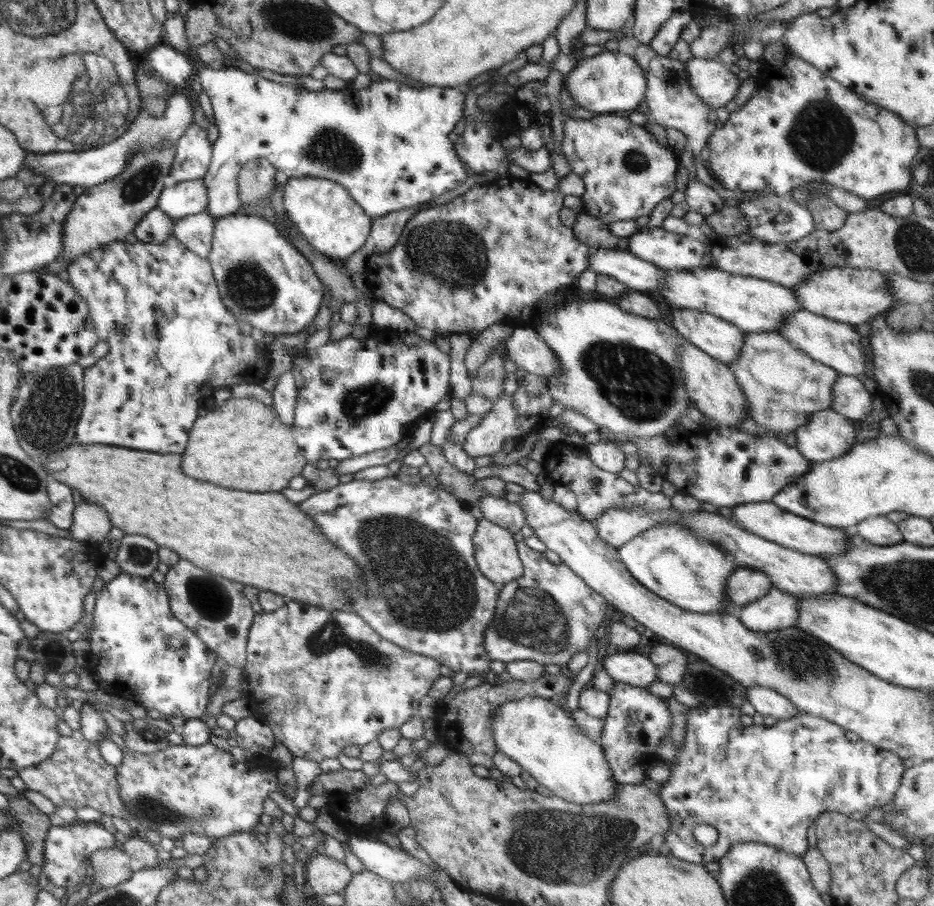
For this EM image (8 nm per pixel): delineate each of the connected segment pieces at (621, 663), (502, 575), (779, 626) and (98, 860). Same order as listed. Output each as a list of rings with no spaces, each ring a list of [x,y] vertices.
[[[619,650],[604,659],[604,670],[614,682],[647,688],[658,682],[658,673],[654,663],[642,654],[629,650]]]
[[[488,519],[478,521],[473,536],[478,570],[498,586],[522,576],[523,564],[513,533]]]
[[[772,587],[762,598],[743,606],[736,613],[750,631],[764,634],[794,627],[798,619],[796,595]]]
[[[115,846],[97,850],[90,860],[94,874],[89,882],[104,888],[115,887],[127,881],[135,869],[131,856]]]

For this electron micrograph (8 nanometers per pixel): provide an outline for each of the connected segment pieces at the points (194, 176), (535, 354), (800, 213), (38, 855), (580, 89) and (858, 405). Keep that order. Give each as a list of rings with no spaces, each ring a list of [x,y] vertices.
[[[192,121],[175,146],[175,160],[170,170],[175,184],[202,179],[208,171],[212,154],[207,130]]]
[[[514,326],[505,346],[506,360],[545,378],[559,375],[561,366],[553,350],[538,336],[533,326]]]
[[[768,190],[759,194],[754,200],[739,201],[736,206],[738,212],[742,214],[744,222],[747,223],[748,234],[755,239],[767,243],[792,242],[804,238],[806,235],[815,231],[814,222],[810,212],[790,198],[790,195],[778,196]]]
[[[23,792],[18,796],[10,796],[10,814],[19,822],[19,832],[25,844],[26,858],[28,862],[41,865],[43,863],[44,839],[51,824],[48,815],[39,811]]]
[[[602,51],[593,57],[585,57],[577,62],[576,67],[568,73],[568,77],[563,79],[563,88],[571,94],[575,103],[580,108],[592,110],[597,114],[616,113],[639,110],[645,100],[646,77],[642,67],[634,60],[634,57],[623,54],[619,51]]]
[[[840,375],[833,384],[830,408],[846,416],[853,422],[869,417],[872,412],[872,399],[857,376]]]

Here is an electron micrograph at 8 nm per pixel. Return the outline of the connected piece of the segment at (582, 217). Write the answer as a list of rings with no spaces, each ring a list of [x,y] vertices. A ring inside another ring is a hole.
[[[580,213],[576,222],[571,226],[573,234],[582,244],[590,249],[597,248],[626,248],[626,237],[614,236],[609,231],[609,226],[602,223],[598,218]]]

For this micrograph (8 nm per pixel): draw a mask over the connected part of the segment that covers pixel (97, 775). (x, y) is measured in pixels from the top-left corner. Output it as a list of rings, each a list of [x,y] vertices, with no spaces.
[[[79,730],[70,736],[61,736],[57,742],[57,752],[41,765],[17,770],[25,786],[40,792],[57,806],[82,808],[91,806],[104,815],[119,816],[133,822],[129,810],[120,797],[120,783],[117,782],[117,768],[105,762],[97,743],[87,739]]]

